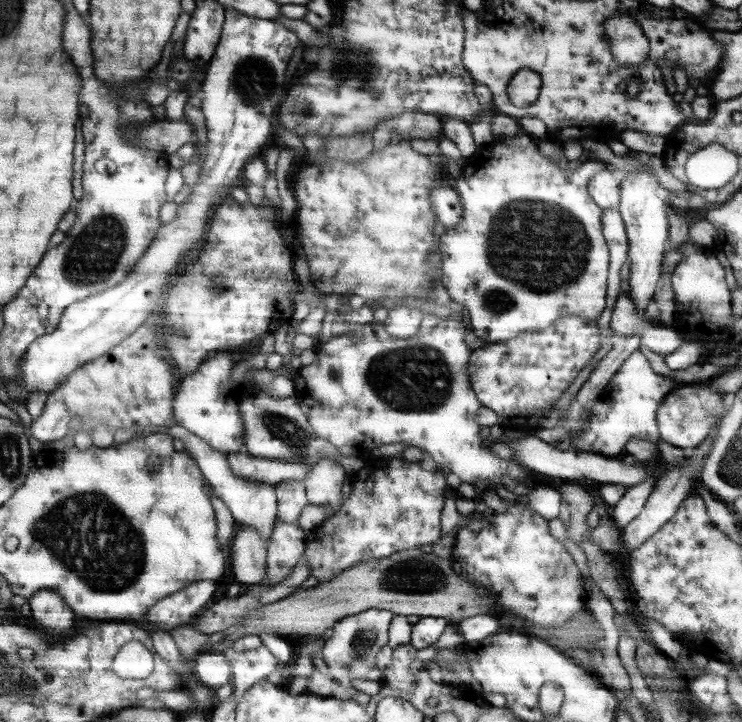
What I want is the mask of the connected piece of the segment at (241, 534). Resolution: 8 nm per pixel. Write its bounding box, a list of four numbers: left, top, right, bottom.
[230,526,268,584]

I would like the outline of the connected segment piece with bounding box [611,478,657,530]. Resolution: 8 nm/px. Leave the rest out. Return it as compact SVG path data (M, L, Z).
M648 478L646 482L627 488L625 496L613 507L611 515L618 529L624 529L642 513L656 484L656 480Z

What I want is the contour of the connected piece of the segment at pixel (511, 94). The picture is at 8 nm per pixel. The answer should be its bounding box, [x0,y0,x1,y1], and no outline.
[508,69,541,108]

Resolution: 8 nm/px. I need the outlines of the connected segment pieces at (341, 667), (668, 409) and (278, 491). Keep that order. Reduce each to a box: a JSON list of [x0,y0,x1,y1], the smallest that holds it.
[[322,608,395,685],[658,383,726,451],[275,482,309,527]]

